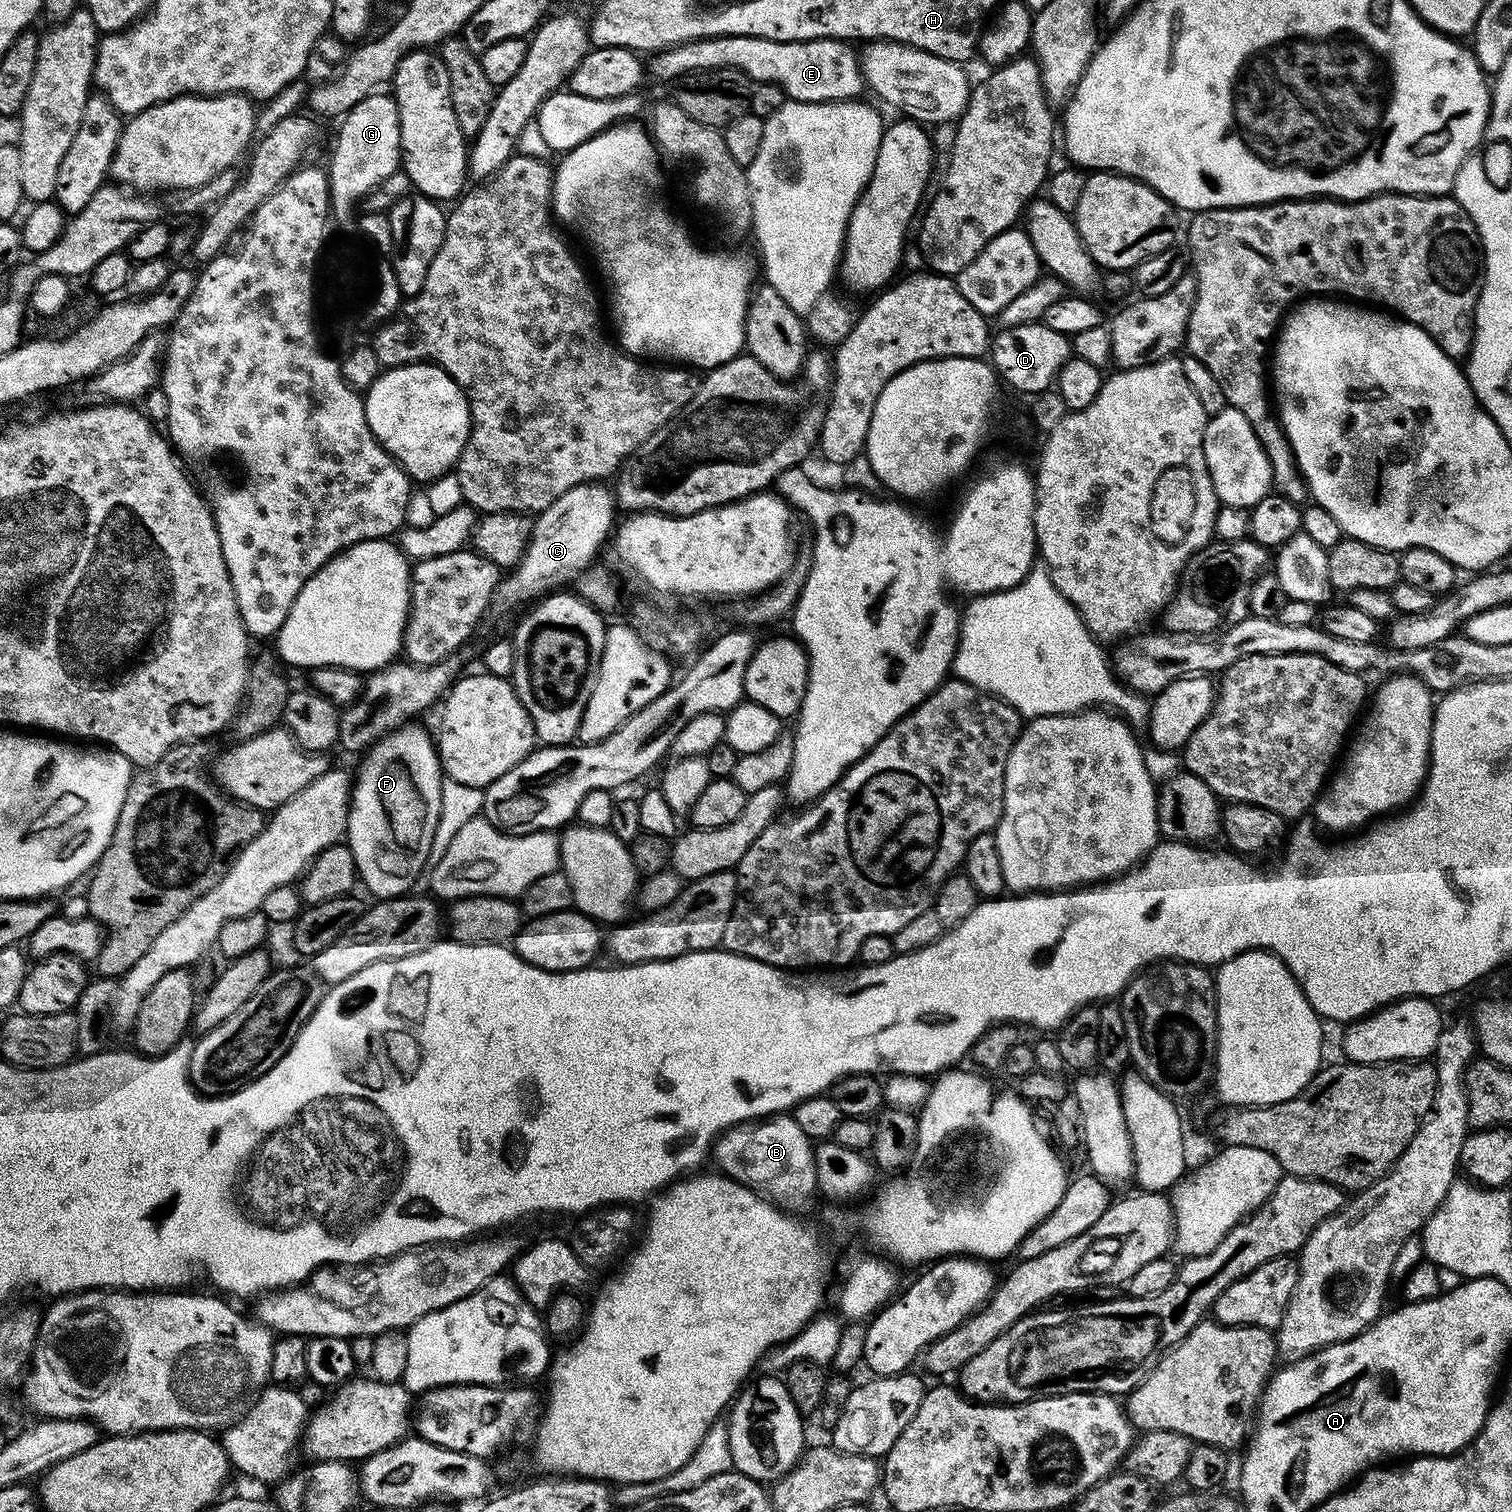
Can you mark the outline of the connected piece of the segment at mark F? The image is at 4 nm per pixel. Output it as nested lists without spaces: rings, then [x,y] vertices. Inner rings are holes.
[[[405,722],[401,724],[399,727],[393,729],[392,732],[387,732],[376,744],[373,744],[371,748],[368,749],[367,752],[363,753],[362,760],[364,760],[364,765],[360,768],[360,777],[357,775],[355,777],[353,786],[352,786],[352,798],[348,802],[348,830],[346,833],[346,843],[348,849],[352,851],[354,854],[354,862],[356,863],[356,874],[361,885],[365,884],[366,887],[369,888],[370,891],[373,892],[373,897],[379,898],[381,900],[390,900],[393,896],[403,896],[405,894],[411,893],[413,891],[412,883],[415,882],[416,879],[419,878],[420,874],[425,871],[424,864],[427,861],[427,856],[431,853],[431,844],[435,842],[435,831],[438,830],[438,822],[439,822],[439,812],[442,810],[442,784],[444,780],[444,776],[442,775],[442,769],[440,767],[440,754],[437,748],[437,745],[434,743],[434,736],[427,732],[426,729],[423,728],[422,725],[416,724],[418,722]]]

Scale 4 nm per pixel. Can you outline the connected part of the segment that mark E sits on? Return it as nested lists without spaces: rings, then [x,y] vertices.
[[[715,36],[675,44],[651,57],[650,72],[660,80],[675,82],[689,72],[707,68],[733,68],[758,84],[777,84],[789,101],[798,104],[832,104],[835,100],[854,100],[866,92],[860,57],[851,43],[842,40],[799,40],[778,42],[745,36]]]

